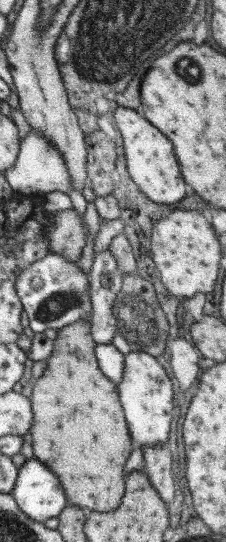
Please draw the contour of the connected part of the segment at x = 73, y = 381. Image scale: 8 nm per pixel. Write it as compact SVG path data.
M89 320L77 321L56 331L54 345L53 354L46 361L43 374L36 379L30 397L35 412L30 431L34 458L45 462L61 478L70 504L99 512L115 510L123 498L123 464L131 452L131 433L124 419L119 391L97 364L96 341Z

